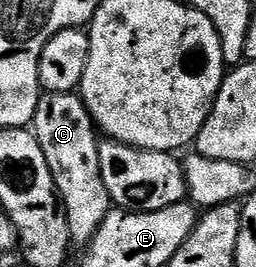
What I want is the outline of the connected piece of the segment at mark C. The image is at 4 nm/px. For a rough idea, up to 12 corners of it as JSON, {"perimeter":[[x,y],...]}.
{"perimeter":[[42,93],[31,131],[72,245],[113,206],[76,93]]}

